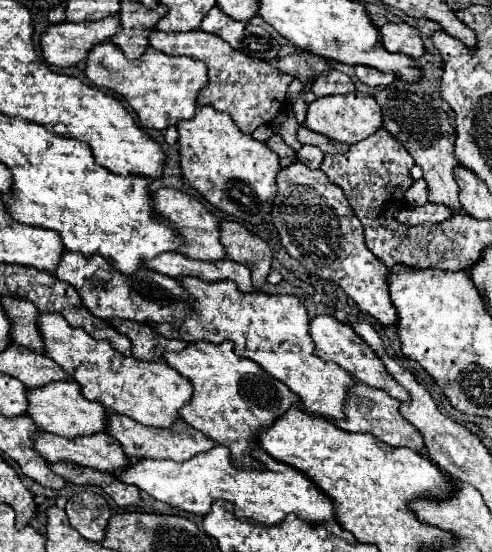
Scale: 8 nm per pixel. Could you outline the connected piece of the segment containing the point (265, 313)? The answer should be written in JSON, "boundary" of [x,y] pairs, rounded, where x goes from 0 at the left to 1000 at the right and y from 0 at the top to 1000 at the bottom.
{"boundary":[[[400,502],[368,505],[372,520],[396,534],[396,578],[380,578],[372,592],[348,592],[335,585],[319,592],[319,585],[301,585],[339,614],[368,618],[425,618],[453,621],[470,614],[478,621],[478,643],[502,647],[526,658],[547,679],[575,690],[596,712],[612,719],[612,730],[624,748],[640,748],[669,759],[705,759],[701,755],[701,726],[705,708],[722,694],[730,694],[717,679],[693,668],[685,658],[665,658],[640,643],[640,625],[628,603],[632,574],[616,545],[600,534],[543,534],[535,527],[494,534],[474,509],[441,509],[421,513]]]}

